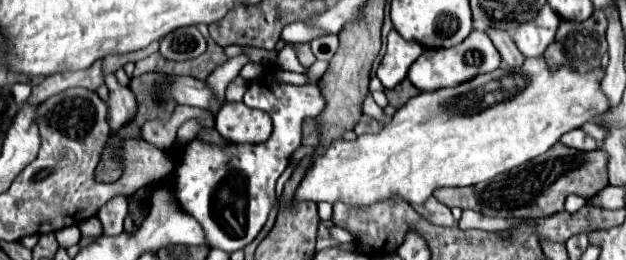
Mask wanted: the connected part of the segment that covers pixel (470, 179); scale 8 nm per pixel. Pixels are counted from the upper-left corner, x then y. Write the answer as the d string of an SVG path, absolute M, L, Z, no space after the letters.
M530 57L520 69L498 67L456 87L424 91L400 107L392 123L380 133L360 135L356 141L340 139L332 143L322 157L314 159L294 199L314 203L344 201L352 207L364 207L400 195L408 203L424 203L438 187L466 187L488 181L546 153L564 133L606 113L610 101L600 89L602 79L604 67L578 73L564 65L550 69L544 57Z

